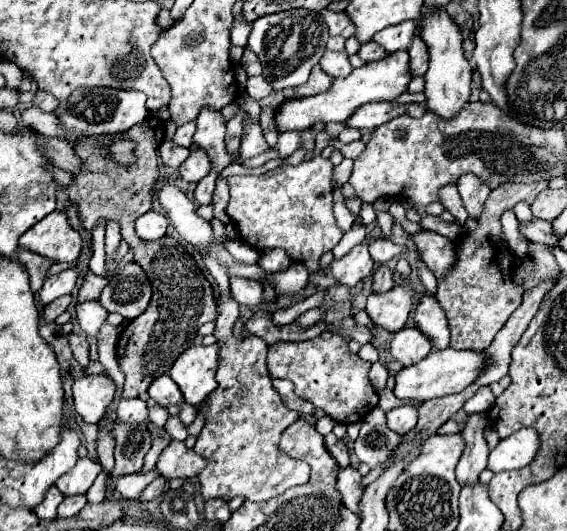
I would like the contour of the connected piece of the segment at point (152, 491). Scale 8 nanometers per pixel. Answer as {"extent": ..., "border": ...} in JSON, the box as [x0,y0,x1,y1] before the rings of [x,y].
{"extent":[144,477,166,501],"border":[[[158,477],[158,479],[154,479],[146,489],[144,489],[144,501],[152,501],[152,499],[156,499],[156,497],[160,497],[162,493],[164,493],[164,487],[166,487],[166,477]]]}

